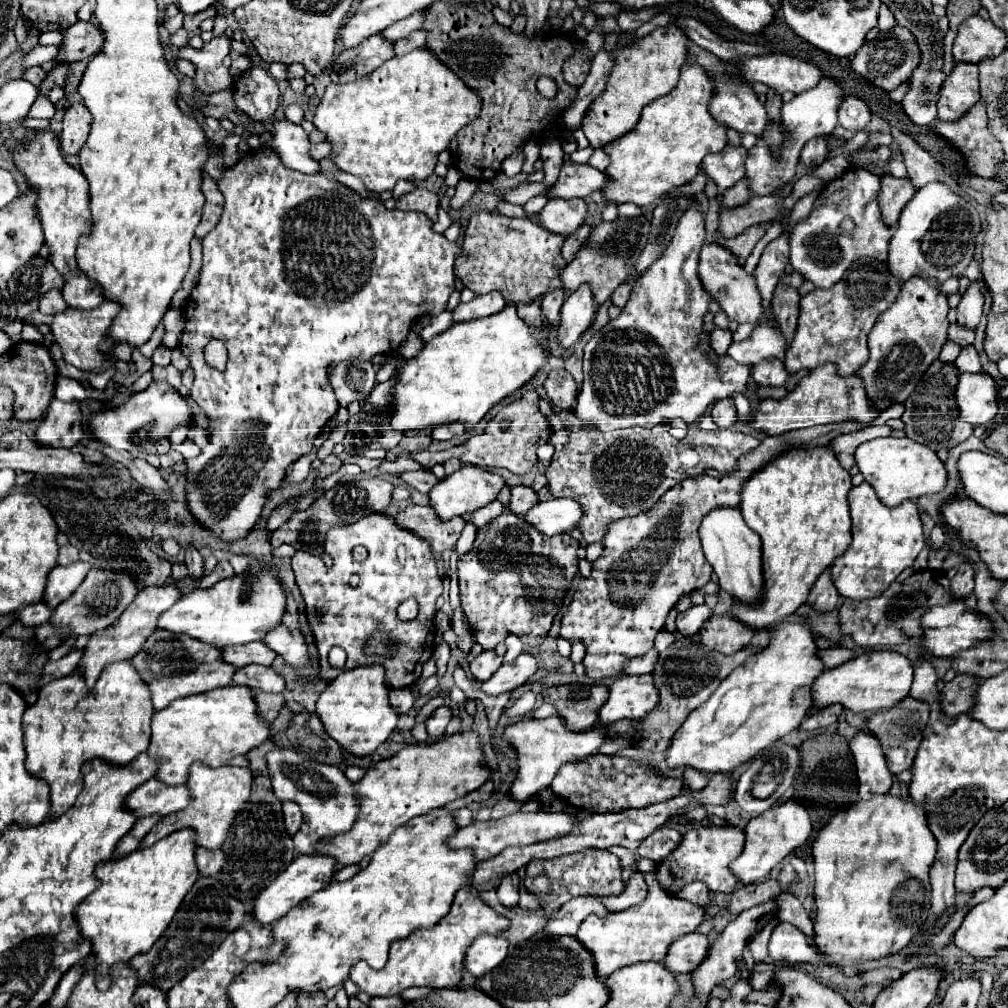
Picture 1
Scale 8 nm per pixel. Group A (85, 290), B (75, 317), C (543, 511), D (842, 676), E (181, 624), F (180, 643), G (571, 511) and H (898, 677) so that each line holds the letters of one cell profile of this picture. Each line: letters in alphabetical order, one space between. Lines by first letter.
A
B
C G
D H
E
F

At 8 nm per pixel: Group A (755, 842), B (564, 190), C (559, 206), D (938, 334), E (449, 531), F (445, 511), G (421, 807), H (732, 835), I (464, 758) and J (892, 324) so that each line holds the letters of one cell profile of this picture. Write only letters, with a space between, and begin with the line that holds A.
A
B
C
D J
E
F
G I
H

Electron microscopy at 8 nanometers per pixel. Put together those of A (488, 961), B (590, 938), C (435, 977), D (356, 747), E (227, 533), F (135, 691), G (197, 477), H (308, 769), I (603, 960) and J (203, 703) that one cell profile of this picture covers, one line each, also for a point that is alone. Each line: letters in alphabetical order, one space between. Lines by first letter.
A
B I
C
D
E G
F
H
J

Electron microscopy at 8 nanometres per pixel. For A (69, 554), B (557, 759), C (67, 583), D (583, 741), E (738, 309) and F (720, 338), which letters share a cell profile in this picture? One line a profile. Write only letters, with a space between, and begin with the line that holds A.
A
B D
C
E
F

